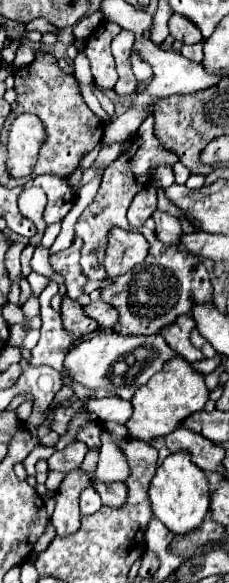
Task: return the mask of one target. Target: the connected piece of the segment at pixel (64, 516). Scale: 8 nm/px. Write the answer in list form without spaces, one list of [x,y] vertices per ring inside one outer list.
[[[78,466],[76,470],[70,470],[64,480],[60,482],[56,490],[56,508],[52,514],[52,524],[56,528],[58,536],[68,536],[80,528],[80,510],[78,510],[78,498],[80,492],[90,486],[90,474]]]

